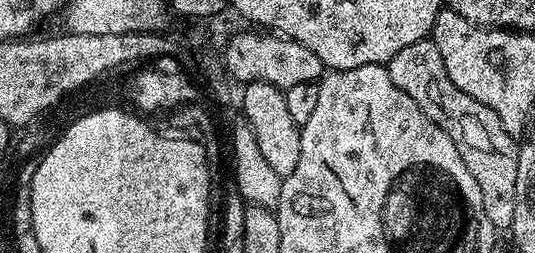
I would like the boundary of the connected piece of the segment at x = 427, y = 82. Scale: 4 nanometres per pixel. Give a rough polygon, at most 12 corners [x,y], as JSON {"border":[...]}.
{"border":[[431,37],[386,63],[390,80],[458,148],[482,208],[509,229],[517,139],[466,96]]}

